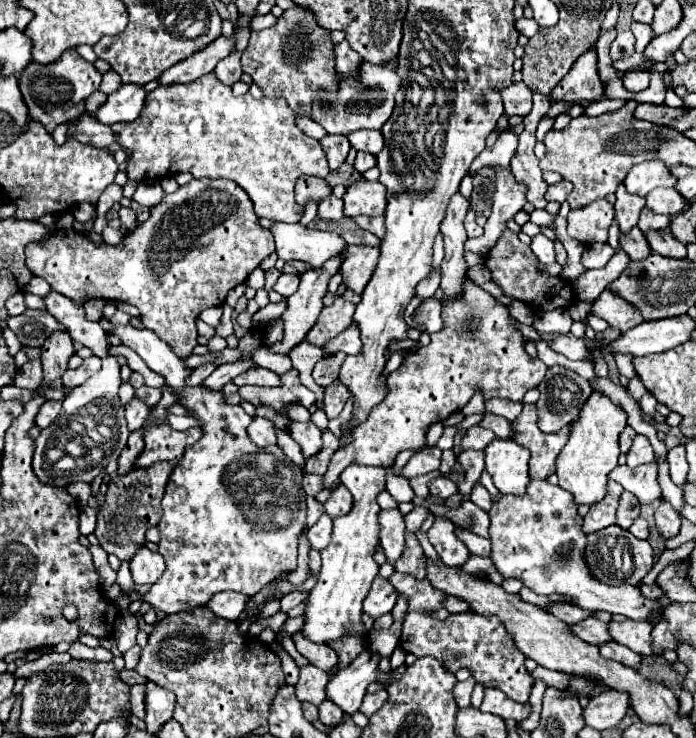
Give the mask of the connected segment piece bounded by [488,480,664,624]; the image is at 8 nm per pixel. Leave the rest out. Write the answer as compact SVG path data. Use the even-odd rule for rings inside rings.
M532 480L524 496L512 496L512 494L500 496L500 500L492 504L488 516L490 516L490 542L492 542L492 556L490 558L494 560L498 572L504 578L520 578L524 582L524 586L528 586L536 594L568 596L568 598L576 600L576 604L580 608L622 614L630 620L644 620L644 622L652 622L652 624L658 624L658 620L662 620L662 610L664 610L662 604L658 600L642 596L638 586L612 588L612 586L606 586L590 576L590 570L584 562L586 534L582 532L572 494L562 490L560 486L552 486L546 480Z

